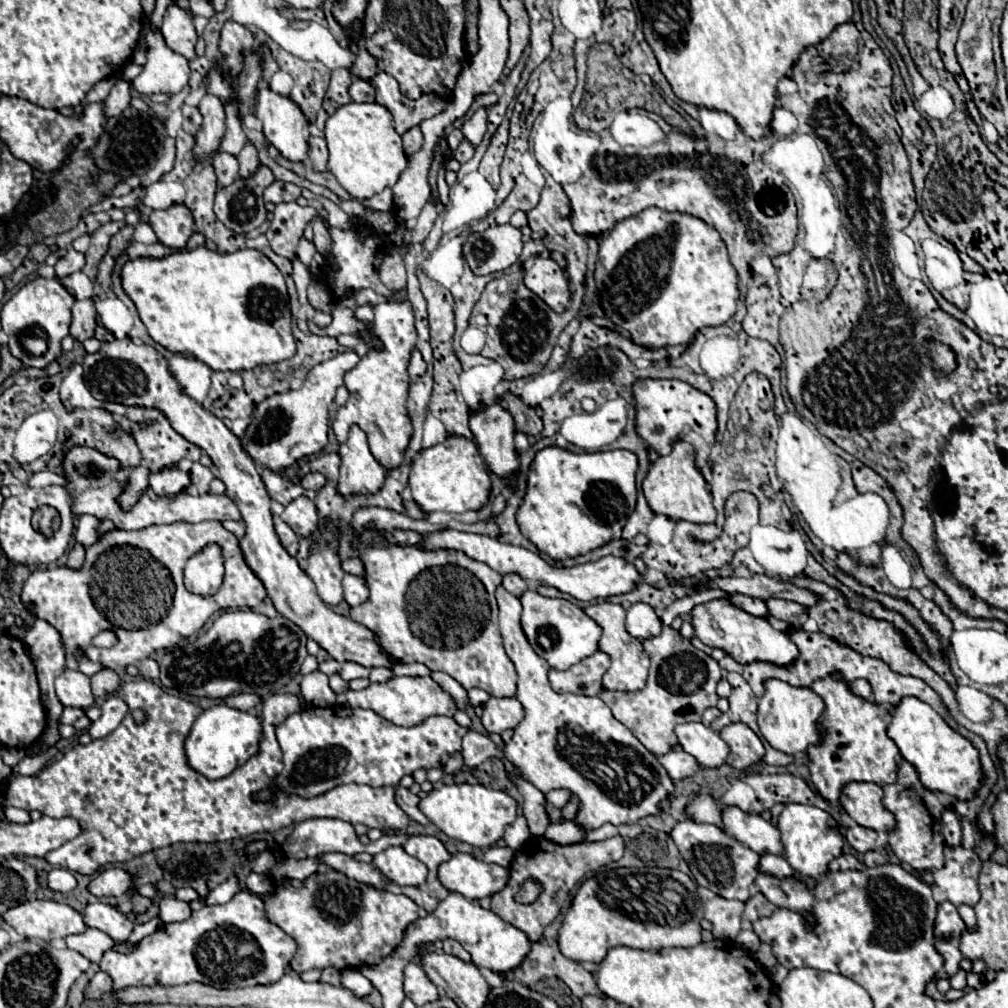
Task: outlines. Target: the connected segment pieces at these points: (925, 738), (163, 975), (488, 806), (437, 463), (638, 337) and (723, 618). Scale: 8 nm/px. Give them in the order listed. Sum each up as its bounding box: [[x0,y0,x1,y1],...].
[[888,698,986,800],[100,890,296,988],[420,784,516,848],[408,436,490,514],[594,208,738,350],[692,600,800,668]]

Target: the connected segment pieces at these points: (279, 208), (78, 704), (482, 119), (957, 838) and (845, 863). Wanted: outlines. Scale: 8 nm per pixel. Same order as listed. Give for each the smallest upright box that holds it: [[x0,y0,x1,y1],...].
[[266,202,316,258],[56,670,94,708],[462,108,486,148],[942,810,962,848],[830,854,864,872]]

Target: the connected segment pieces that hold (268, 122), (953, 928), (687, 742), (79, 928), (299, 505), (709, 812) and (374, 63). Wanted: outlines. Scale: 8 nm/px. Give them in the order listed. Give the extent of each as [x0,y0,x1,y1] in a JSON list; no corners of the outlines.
[[254,86,308,162],[934,900,966,978],[676,722,730,770],[4,900,88,942],[280,496,318,538],[686,794,720,828],[352,48,378,80]]

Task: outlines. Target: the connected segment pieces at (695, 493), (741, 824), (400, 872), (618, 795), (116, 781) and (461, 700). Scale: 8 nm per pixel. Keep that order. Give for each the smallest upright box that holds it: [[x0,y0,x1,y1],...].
[[642,442,716,524],[722,806,784,856],[374,846,428,886],[496,586,672,832],[4,680,412,876],[430,672,468,710]]

